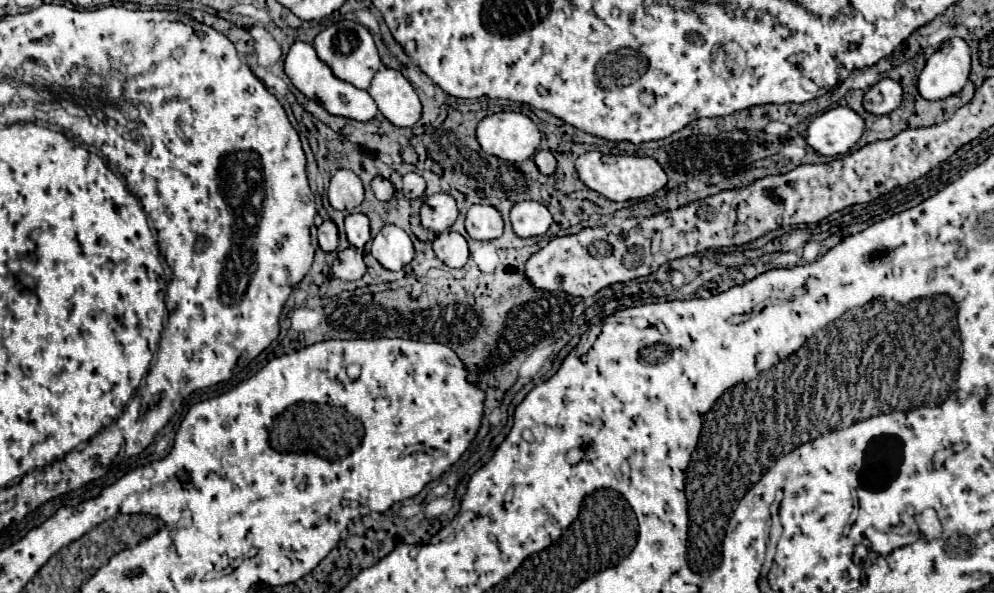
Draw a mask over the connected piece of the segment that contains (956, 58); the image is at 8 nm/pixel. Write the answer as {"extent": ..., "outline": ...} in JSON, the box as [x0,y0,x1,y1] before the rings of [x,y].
{"extent":[918,39,970,101],"outline":[[[964,39],[946,41],[926,61],[918,77],[918,91],[928,101],[958,95],[970,75],[970,49]]]}

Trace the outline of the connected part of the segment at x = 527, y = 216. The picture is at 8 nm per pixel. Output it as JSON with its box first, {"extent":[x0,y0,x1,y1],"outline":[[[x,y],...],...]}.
{"extent":[510,201,552,237],"outline":[[[524,201],[512,207],[510,211],[512,229],[518,237],[538,237],[544,235],[552,225],[550,211],[536,201]]]}

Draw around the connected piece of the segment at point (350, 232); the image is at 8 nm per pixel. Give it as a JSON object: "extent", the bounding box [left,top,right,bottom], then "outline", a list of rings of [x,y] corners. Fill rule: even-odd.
{"extent":[344,213,370,247],"outline":[[[350,213],[344,219],[344,227],[346,227],[346,235],[348,241],[354,247],[364,247],[370,239],[370,225],[368,225],[368,217],[364,213]]]}

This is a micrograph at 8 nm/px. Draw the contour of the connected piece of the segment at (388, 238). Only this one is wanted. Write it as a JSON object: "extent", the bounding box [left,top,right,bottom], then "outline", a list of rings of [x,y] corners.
{"extent":[370,225,414,271],"outline":[[[384,225],[380,229],[372,241],[370,253],[390,271],[400,271],[414,259],[414,247],[408,233],[396,225]]]}

